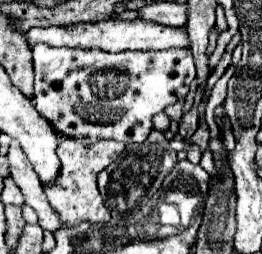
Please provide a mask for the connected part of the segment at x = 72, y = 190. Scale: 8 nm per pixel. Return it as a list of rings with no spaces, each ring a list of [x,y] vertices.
[[[64,140],[58,146],[56,152],[62,162],[62,168],[56,182],[44,184],[44,192],[50,206],[58,212],[60,220],[64,220],[62,228],[72,228],[82,222],[108,222],[110,220],[110,212],[102,202],[102,196],[96,186],[96,178],[110,162],[118,158],[118,154],[124,148],[126,148],[126,142],[116,142],[116,140],[98,140],[90,146],[82,146],[78,144],[78,140]]]

